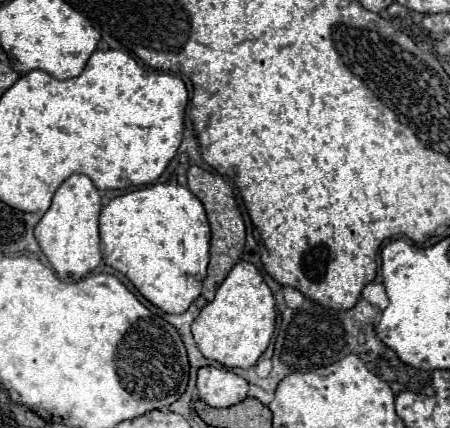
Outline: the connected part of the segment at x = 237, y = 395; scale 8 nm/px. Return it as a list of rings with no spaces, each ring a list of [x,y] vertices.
[[[206,366],[198,372],[198,394],[214,408],[230,408],[242,402],[248,398],[248,388],[250,384],[244,378],[226,368]]]

